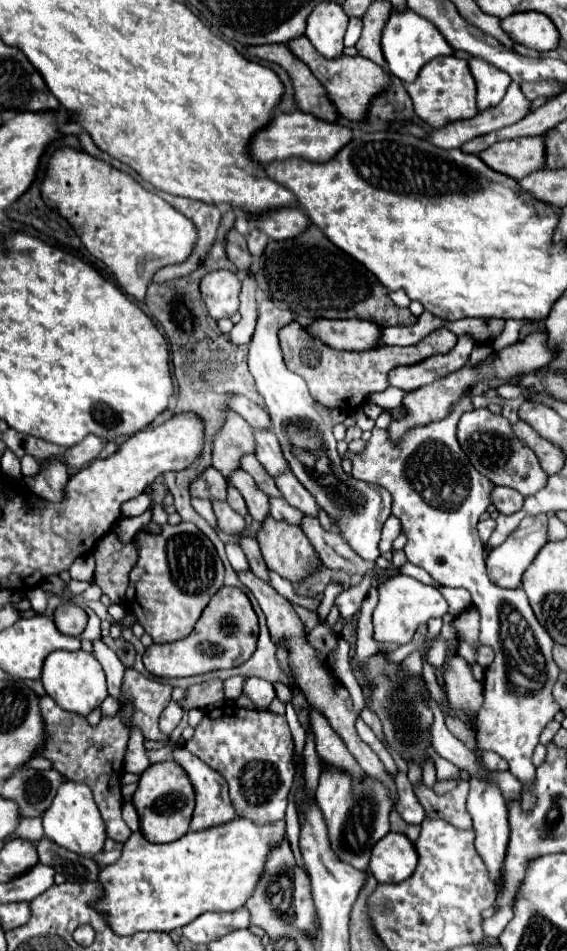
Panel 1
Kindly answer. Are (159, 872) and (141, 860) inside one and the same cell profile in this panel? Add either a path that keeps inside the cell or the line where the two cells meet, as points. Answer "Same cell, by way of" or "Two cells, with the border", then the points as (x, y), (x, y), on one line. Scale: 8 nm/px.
Same cell, by way of (147, 866)

